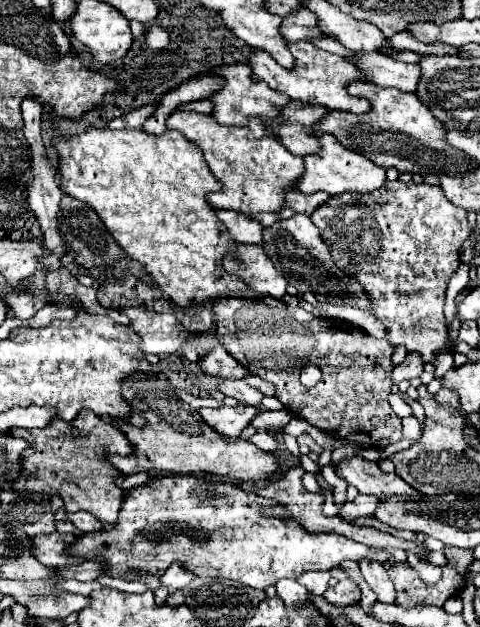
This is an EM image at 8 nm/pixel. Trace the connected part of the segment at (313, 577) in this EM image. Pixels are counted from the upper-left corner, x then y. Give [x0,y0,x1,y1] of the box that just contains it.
[298,571,332,595]

